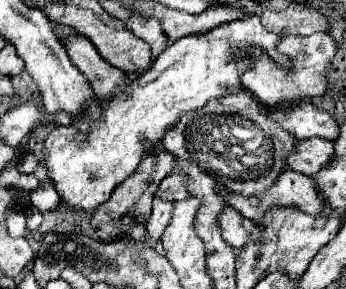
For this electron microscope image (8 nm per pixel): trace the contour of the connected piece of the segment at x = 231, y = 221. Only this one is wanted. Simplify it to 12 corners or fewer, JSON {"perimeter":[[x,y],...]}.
{"perimeter":[[236,209],[222,215],[222,237],[242,249],[248,243],[244,229],[258,229]]}

